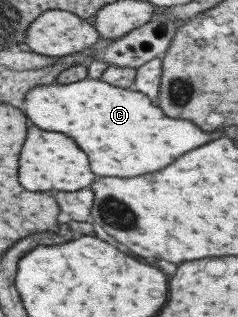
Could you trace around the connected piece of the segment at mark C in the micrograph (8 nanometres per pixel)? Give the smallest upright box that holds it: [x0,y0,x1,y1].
[23,79,220,176]

